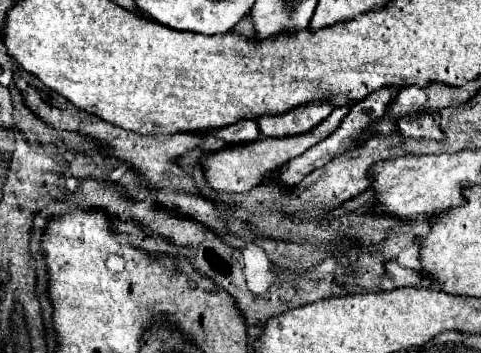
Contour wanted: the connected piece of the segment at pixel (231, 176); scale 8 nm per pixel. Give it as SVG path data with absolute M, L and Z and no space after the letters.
M349 106L335 108L319 126L315 126L307 134L287 136L287 138L265 138L265 136L261 136L261 138L257 138L251 144L225 146L219 152L203 154L201 156L201 168L205 172L207 186L213 188L215 192L229 192L229 194L233 194L233 192L249 192L251 188L261 184L267 178L267 174L271 174L277 168L281 168L289 158L295 158L295 156L303 154L305 150L309 150L311 146L315 146L317 142L321 142L329 134L333 134L339 128L341 118L347 114L347 110L349 110Z

